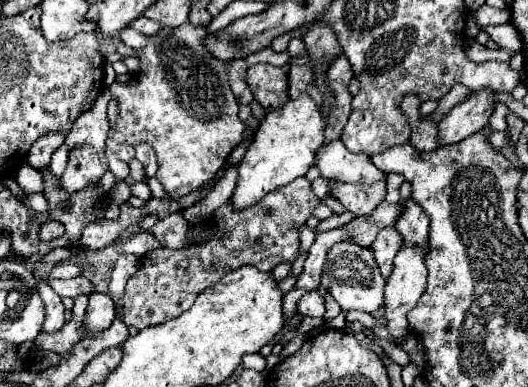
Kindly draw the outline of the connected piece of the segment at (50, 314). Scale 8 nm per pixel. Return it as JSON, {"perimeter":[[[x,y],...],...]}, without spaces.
{"perimeter":[[[39,283],[37,289],[39,289],[39,295],[41,295],[43,303],[45,303],[45,325],[43,325],[43,329],[47,333],[55,333],[65,323],[65,319],[63,319],[65,307],[61,303],[61,297],[47,283]]]}

